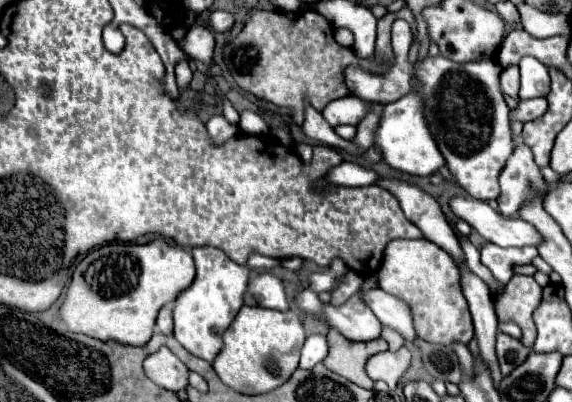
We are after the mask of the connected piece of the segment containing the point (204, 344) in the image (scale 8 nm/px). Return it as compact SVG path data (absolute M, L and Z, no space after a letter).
M194 247L192 255L196 261L196 279L190 289L182 291L176 299L176 341L180 341L192 355L212 363L222 349L222 333L244 305L243 295L247 290L250 269L230 261L230 257L216 247Z

